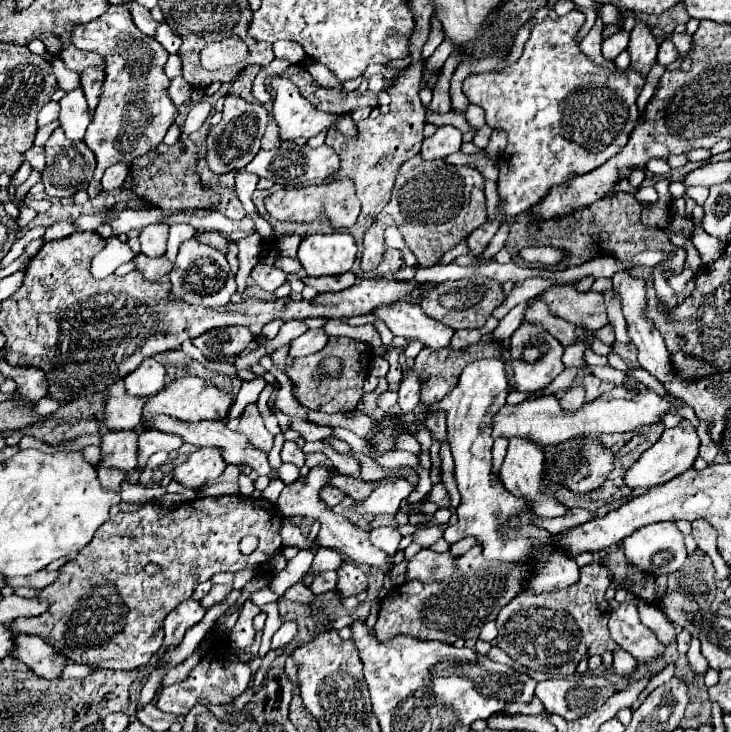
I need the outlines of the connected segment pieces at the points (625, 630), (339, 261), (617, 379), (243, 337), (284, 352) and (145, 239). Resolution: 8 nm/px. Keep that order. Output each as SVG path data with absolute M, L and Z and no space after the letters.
M626 598L626 602L612 612L608 628L610 636L638 662L652 662L666 652L666 646L660 644L656 634L640 622L638 608L630 598Z
M348 232L312 234L300 242L298 260L308 276L344 274L356 260L356 242Z
M585 364L584 368L589 368L590 372L602 381L613 383L616 387L624 386L626 372L614 369L611 366L594 366Z
M230 326L220 330L208 330L200 338L194 338L194 346L204 354L232 354L238 356L250 342L254 340L250 328L246 326Z
M287 343L287 344L283 345L281 348L277 349L271 355L273 365L277 369L281 370L282 372L285 372L286 358L288 355L289 348L290 348L290 343Z
M150 224L142 228L140 234L140 244L142 244L142 254L150 258L158 258L166 254L166 240L168 240L168 226L164 224Z

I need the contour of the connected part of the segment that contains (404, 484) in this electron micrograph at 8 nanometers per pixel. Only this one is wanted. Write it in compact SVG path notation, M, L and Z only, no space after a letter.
M398 478L394 482L388 482L384 486L378 486L364 502L358 502L354 506L354 512L358 514L368 514L368 512L374 512L374 514L398 514L400 508L402 508L402 502L408 500L408 496L416 490L416 484L404 480L404 478Z

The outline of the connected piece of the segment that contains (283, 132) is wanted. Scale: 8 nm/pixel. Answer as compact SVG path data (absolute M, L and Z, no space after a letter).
M274 78L270 82L272 90L276 92L276 98L274 98L274 108L272 108L272 118L278 126L278 134L280 134L280 140L294 140L294 138L312 138L316 136L320 130L330 130L330 128L340 128L340 132L345 136L356 137L358 134L355 126L355 122L348 116L334 116L334 114L326 114L326 112L320 112L316 108L310 106L310 102L298 92L298 88L288 80L288 78Z

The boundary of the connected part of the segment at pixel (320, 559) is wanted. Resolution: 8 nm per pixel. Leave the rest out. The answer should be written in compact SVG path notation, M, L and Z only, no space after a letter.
M320 547L315 554L312 565L304 576L312 573L320 573L328 570L337 570L343 562L343 558L334 549Z

